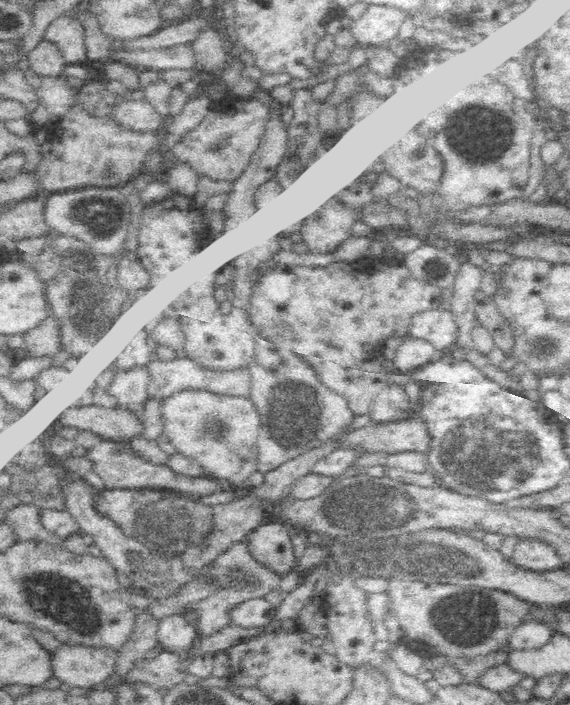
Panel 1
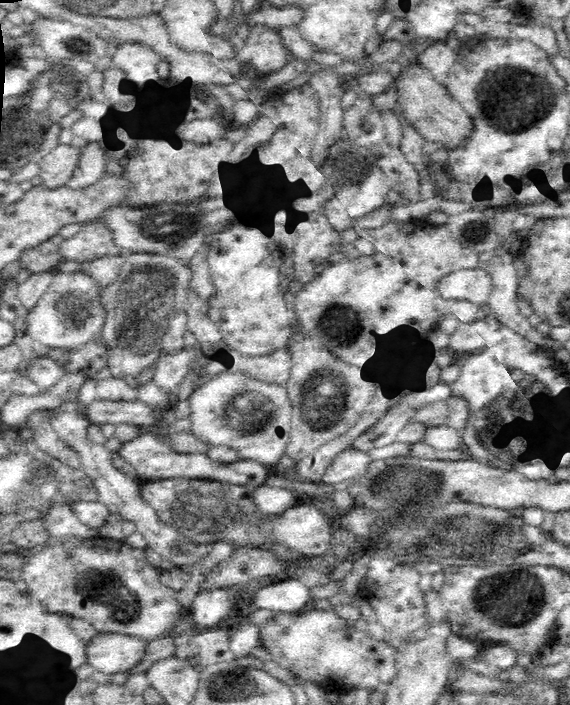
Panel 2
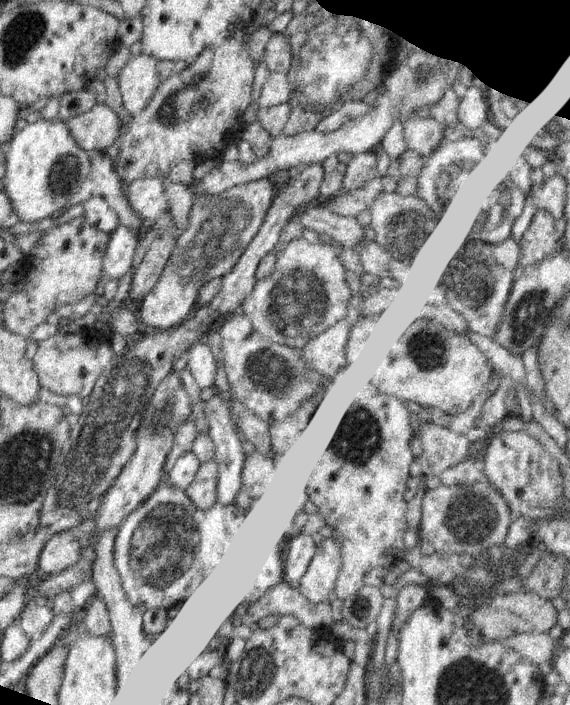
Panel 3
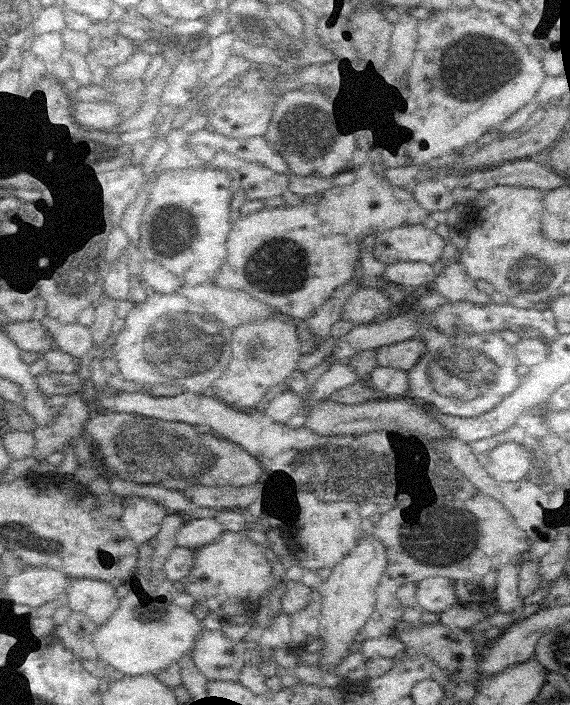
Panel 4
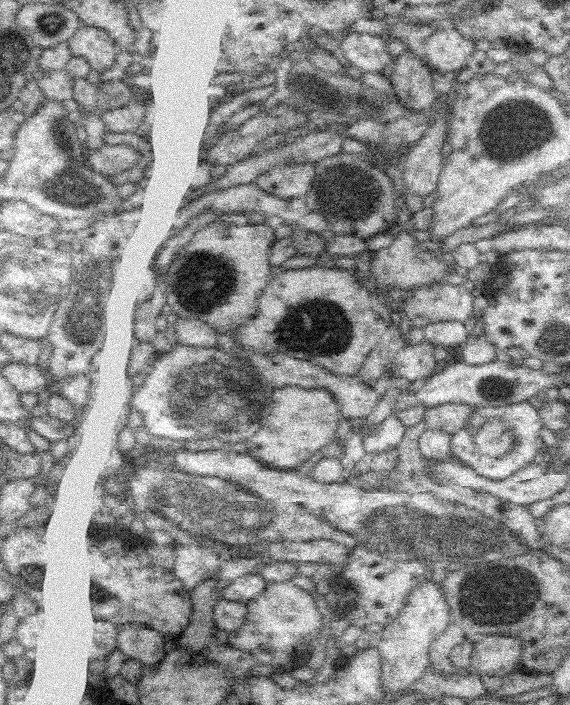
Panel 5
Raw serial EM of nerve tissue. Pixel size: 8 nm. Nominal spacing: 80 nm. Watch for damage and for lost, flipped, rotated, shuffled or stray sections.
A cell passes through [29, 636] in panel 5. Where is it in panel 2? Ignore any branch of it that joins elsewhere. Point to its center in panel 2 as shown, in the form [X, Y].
[111, 653]

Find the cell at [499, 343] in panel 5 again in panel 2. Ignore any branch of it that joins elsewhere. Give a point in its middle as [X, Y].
[564, 291]

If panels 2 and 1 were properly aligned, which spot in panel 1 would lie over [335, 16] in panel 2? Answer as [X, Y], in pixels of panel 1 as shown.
[283, 26]

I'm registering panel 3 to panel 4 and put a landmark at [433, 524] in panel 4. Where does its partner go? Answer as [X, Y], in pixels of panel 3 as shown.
[37, 464]

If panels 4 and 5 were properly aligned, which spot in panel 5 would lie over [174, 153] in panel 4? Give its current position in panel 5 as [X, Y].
[213, 205]

